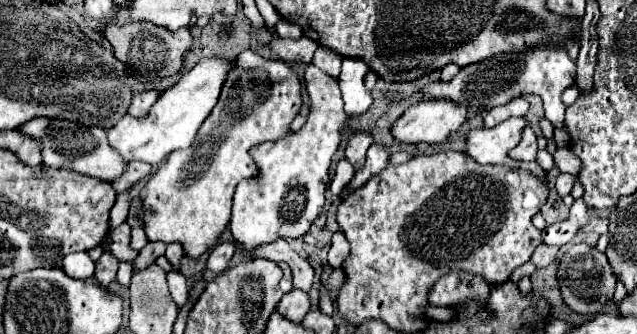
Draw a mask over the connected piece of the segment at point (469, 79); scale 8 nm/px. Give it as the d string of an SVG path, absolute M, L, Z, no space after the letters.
M543 43L529 47L523 53L505 53L493 55L491 59L471 63L461 67L461 71L451 81L431 81L421 89L423 101L445 99L455 105L463 105L473 113L475 109L491 111L493 107L505 105L517 97L539 95L545 103L545 115L553 123L553 127L563 125L565 121L565 105L561 101L561 91L575 81L575 63L567 57L567 51L559 43Z

